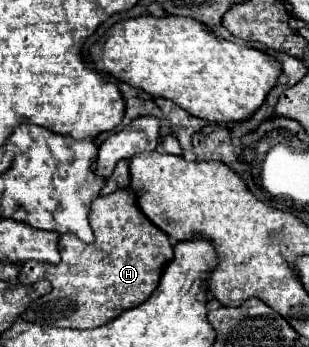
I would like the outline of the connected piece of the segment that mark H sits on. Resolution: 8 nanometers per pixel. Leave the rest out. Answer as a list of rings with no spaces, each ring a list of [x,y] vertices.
[[[126,188],[96,198],[92,202],[90,220],[96,236],[94,244],[84,244],[74,234],[62,234],[58,242],[62,260],[58,264],[22,264],[20,282],[48,280],[52,284],[52,292],[32,302],[22,314],[24,320],[60,328],[98,328],[142,304],[156,290],[164,266],[174,256],[172,244],[168,236],[140,212],[136,194]]]

